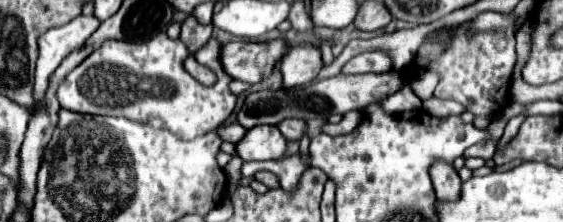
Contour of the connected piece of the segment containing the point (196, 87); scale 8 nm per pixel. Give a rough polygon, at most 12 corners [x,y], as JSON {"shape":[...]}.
{"shape":[[209,38],[107,40],[57,90],[71,112],[123,116],[191,140],[235,110]]}

